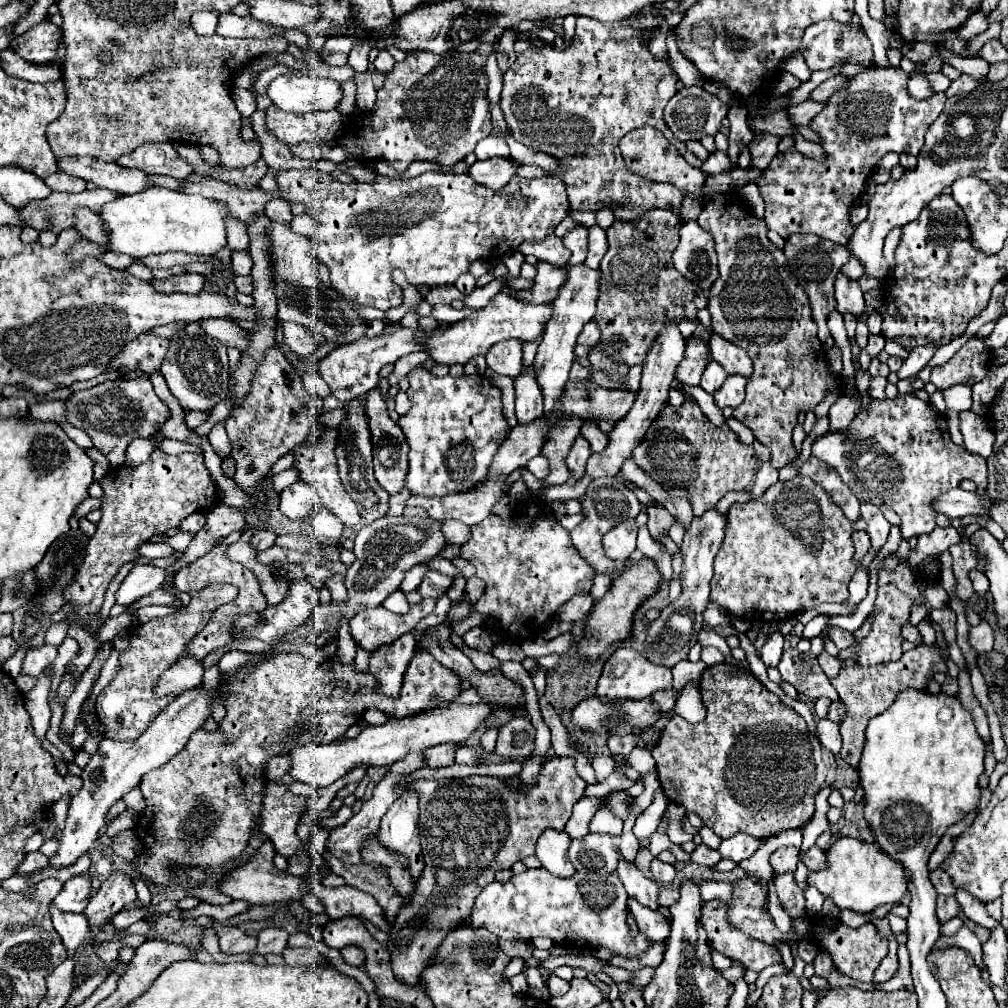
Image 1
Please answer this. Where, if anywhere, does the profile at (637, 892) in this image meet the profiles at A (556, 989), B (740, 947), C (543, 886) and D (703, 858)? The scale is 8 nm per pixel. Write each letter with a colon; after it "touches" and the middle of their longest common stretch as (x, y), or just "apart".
A: apart
B: apart
C: touches (622, 883)
D: apart

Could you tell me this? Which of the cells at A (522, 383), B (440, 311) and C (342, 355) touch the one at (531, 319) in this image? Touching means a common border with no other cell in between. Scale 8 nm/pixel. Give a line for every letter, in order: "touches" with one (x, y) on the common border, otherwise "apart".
A: apart
B: touches (461, 320)
C: touches (419, 341)

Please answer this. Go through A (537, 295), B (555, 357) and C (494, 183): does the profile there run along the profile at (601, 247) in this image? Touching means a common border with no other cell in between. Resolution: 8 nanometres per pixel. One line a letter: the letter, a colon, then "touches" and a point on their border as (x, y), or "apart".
A: apart
B: touches (589, 267)
C: apart

